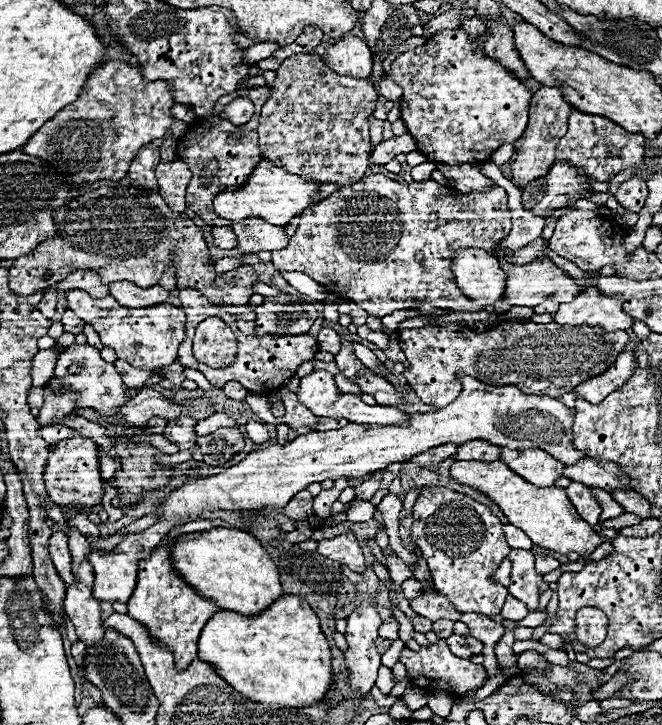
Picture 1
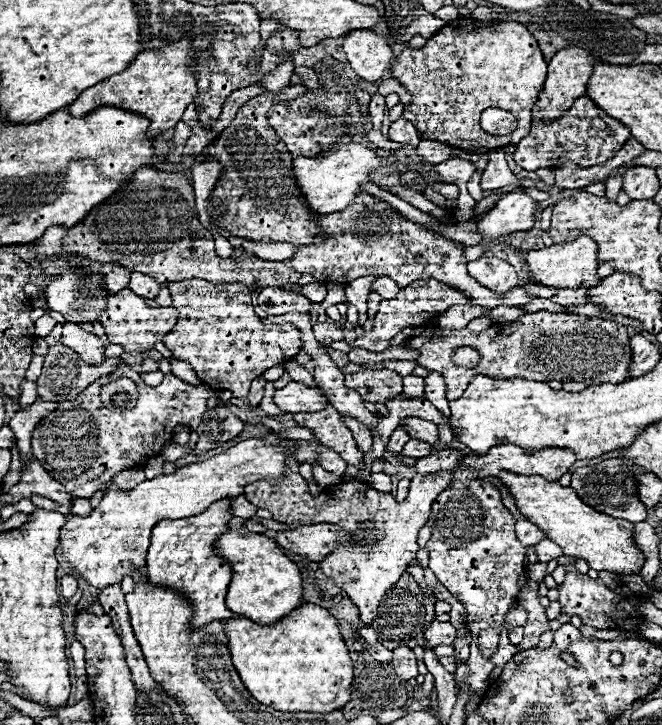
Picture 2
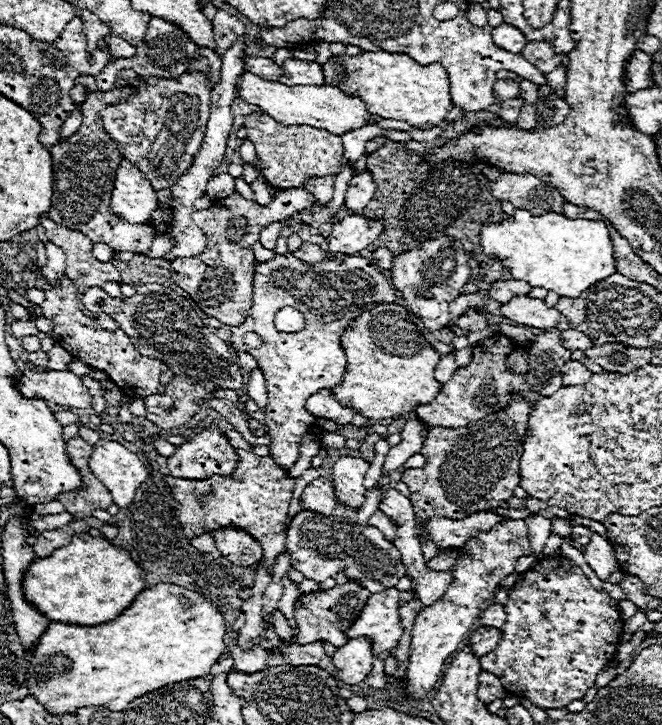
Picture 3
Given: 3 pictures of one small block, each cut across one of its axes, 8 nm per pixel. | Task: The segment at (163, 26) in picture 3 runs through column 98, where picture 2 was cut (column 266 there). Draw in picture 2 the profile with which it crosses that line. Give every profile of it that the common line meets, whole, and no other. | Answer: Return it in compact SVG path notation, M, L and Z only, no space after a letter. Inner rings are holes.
M284 60L276 68L272 68L258 84L262 84L268 92L280 92L290 84L292 70L294 70L294 64L290 60Z

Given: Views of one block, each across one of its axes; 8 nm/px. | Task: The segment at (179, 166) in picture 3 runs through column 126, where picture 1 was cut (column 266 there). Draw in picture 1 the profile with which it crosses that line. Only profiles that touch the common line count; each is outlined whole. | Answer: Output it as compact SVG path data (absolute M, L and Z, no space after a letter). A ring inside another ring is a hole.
M296 54L280 64L270 96L262 106L258 148L264 160L320 184L352 186L364 178L372 152L368 120L378 94L372 82L340 76L326 68L318 54Z

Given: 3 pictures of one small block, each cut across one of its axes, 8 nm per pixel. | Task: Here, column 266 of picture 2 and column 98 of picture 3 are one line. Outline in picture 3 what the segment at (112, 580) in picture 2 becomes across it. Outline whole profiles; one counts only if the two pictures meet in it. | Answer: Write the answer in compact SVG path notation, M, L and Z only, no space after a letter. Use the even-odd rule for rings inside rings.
M100 440L94 446L88 464L102 486L110 490L114 504L120 508L134 500L136 490L148 478L144 462L134 452L112 440Z

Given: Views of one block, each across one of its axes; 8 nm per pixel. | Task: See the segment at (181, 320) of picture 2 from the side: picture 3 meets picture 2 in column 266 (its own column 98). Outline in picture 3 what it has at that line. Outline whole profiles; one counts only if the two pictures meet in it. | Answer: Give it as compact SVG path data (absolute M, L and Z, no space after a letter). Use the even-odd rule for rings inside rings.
M28 266L22 278L28 284L28 288L36 286L36 288L44 290L46 300L42 304L42 310L44 310L46 318L54 320L52 338L56 340L56 344L66 348L70 354L74 354L76 360L88 364L90 368L106 372L110 376L110 380L124 394L128 394L128 398L146 398L146 396L158 394L162 362L152 360L152 358L144 358L142 354L138 354L136 348L130 344L130 338L126 334L122 338L122 334L120 334L122 330L118 330L118 328L116 328L116 332L104 330L104 328L100 328L100 324L94 318L86 316L80 308L80 300L76 296L76 286L66 276L62 276L62 284L58 288L52 288L44 282L44 278L36 270L36 266Z

